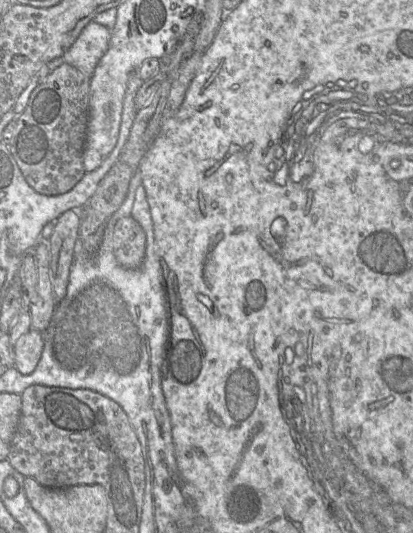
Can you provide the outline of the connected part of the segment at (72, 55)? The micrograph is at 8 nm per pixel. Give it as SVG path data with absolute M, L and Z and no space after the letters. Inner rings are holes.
M90 21L62 56L47 63L50 72L67 63L91 80L98 62L108 49L110 38L111 31L106 26Z

